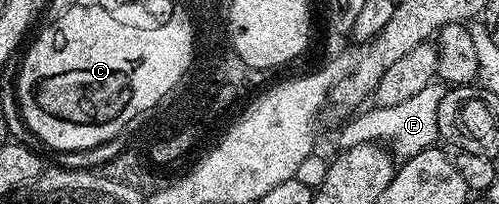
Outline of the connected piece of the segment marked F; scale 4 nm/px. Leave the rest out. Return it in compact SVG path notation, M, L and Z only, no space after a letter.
M435 81L424 85L420 93L408 97L401 105L371 106L371 111L362 109L355 119L350 119L342 127L338 135L339 148L345 149L364 145L365 143L380 143L390 148L399 160L411 159L416 153L435 146L439 142L438 110L440 101L446 95L447 88L441 82Z

